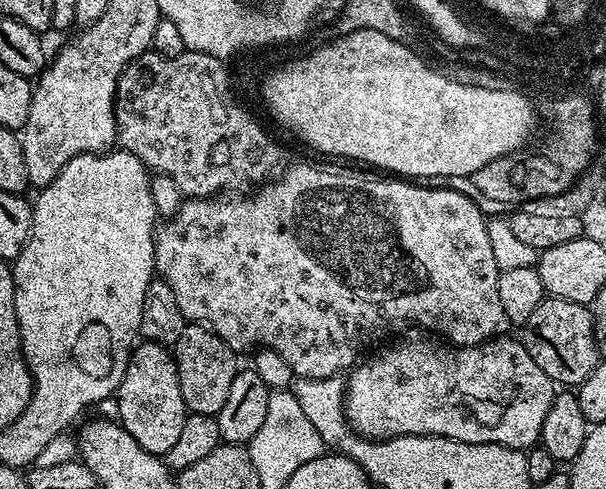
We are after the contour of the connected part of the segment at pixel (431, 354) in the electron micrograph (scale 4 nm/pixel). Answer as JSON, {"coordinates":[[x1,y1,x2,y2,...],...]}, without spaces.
{"coordinates":[[430,333,410,334,414,335,406,335,403,339,396,340,391,347,376,352,371,359,363,358,349,372,349,375,351,374,350,380,348,378,345,380,346,420,350,422,350,426,361,438,377,441,379,439,394,439,397,435,439,435,441,439,455,439,461,443,495,443,501,447,510,447,514,451,529,449,539,442,540,429,544,425,544,417,548,417,548,409,556,394,556,385,550,380,548,373,544,373,544,369,540,369,540,365,536,365,536,361,532,361,532,357,528,357,528,349,522,342,517,338,499,337,478,343,475,347,459,347,447,345]]}

